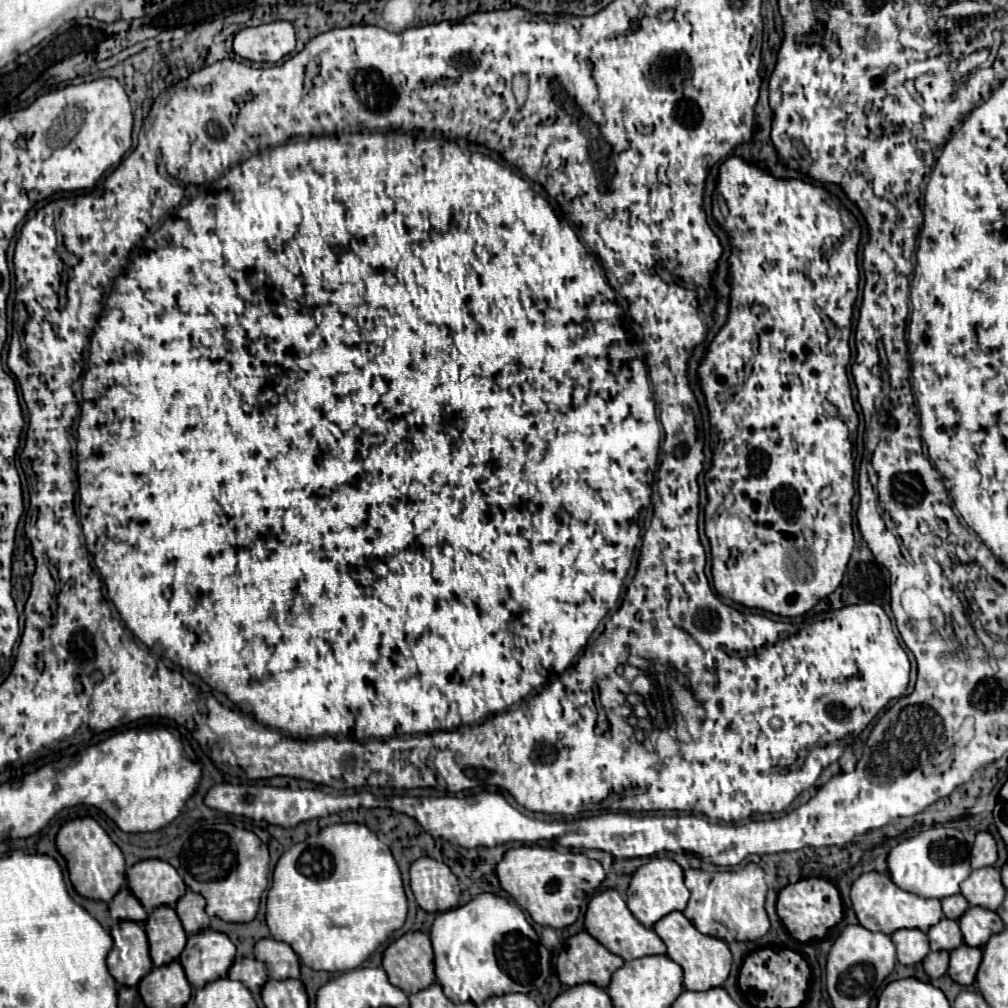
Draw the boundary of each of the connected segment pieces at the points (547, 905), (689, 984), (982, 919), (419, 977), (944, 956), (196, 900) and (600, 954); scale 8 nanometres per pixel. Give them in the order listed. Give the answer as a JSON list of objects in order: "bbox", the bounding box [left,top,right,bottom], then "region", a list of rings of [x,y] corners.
[{"bbox":[497,846,605,928],"region":[[[519,846],[505,852],[497,864],[497,876],[501,888],[523,908],[527,914],[543,926],[565,928],[573,924],[581,912],[581,906],[591,898],[595,888],[603,882],[605,872],[597,860],[589,860],[575,852],[557,852],[541,846]]]},{"bbox":[655,912,731,990],"region":[[[671,912],[661,918],[655,928],[657,936],[667,946],[667,956],[683,968],[683,986],[687,990],[709,990],[721,986],[731,970],[731,952],[723,940],[701,934],[681,912]]]},{"bbox":[959,906,1005,948],"region":[[[973,906],[969,908],[961,918],[959,918],[959,926],[965,938],[965,944],[981,948],[987,944],[987,940],[1001,932],[1005,926],[1001,926],[1001,918],[981,906]]]},{"bbox":[383,932,435,994],"region":[[[407,932],[383,952],[383,970],[389,982],[405,994],[419,992],[435,982],[433,948],[423,932]]]},{"bbox":[923,952,949,978],"region":[[[929,952],[923,960],[923,968],[929,978],[941,978],[949,968],[949,952]]]},{"bbox":[177,890,209,934],"region":[[[187,890],[177,900],[177,916],[181,918],[181,924],[187,934],[195,934],[199,930],[209,928],[209,916],[205,914],[205,898],[201,894],[195,894]]]},{"bbox":[557,932,623,988],"region":[[[579,932],[567,938],[557,958],[557,976],[565,986],[591,982],[595,986],[607,988],[611,974],[621,966],[623,960],[619,956],[611,954],[587,932]]]}]

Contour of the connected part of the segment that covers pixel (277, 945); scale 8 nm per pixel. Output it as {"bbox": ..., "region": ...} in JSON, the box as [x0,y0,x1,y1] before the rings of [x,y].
{"bbox":[255,938,299,980],"region":[[[263,938],[255,944],[255,958],[265,964],[269,970],[269,978],[285,980],[299,978],[299,956],[285,942]]]}

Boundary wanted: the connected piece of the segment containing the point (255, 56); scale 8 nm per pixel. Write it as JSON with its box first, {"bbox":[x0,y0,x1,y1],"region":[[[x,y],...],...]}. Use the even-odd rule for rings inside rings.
{"bbox":[233,20,295,62],"region":[[[285,20],[243,28],[235,34],[233,50],[251,62],[279,62],[295,50],[295,30]]]}

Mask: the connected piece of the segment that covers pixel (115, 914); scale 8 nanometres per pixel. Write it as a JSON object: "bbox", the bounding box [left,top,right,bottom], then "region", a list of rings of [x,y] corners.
{"bbox":[109,886,147,922],"region":[[[123,886],[117,896],[109,902],[109,912],[111,918],[115,920],[131,920],[131,922],[145,922],[147,912],[139,904],[139,900],[131,894],[127,886]]]}

